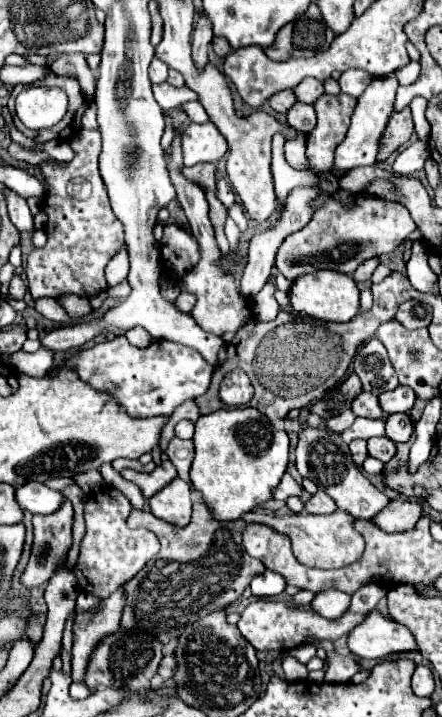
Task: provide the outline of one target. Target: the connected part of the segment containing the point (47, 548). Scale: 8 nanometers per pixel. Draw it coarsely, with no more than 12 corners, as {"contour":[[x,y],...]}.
{"contour":[[72,505],[34,515],[34,545],[20,577],[26,589],[50,581],[72,545]]}

